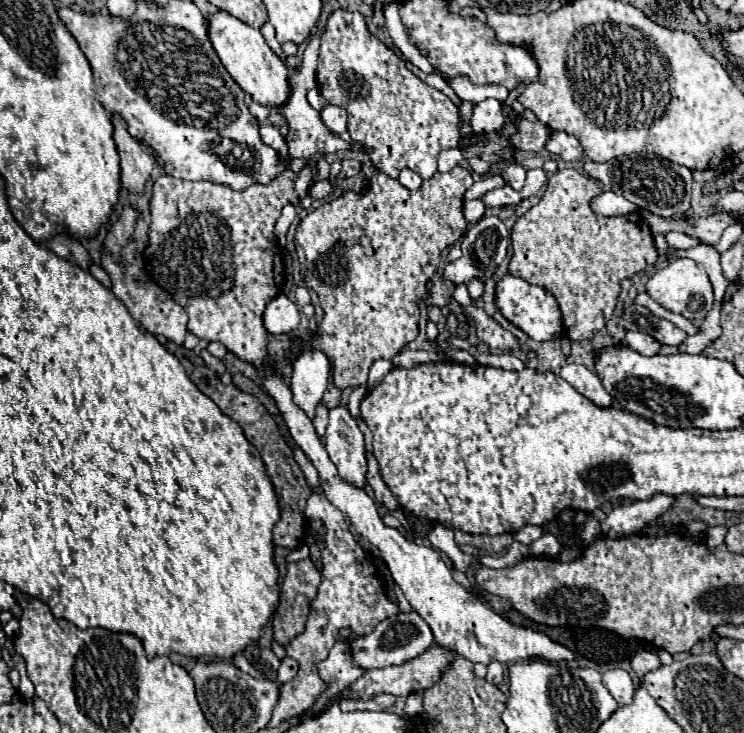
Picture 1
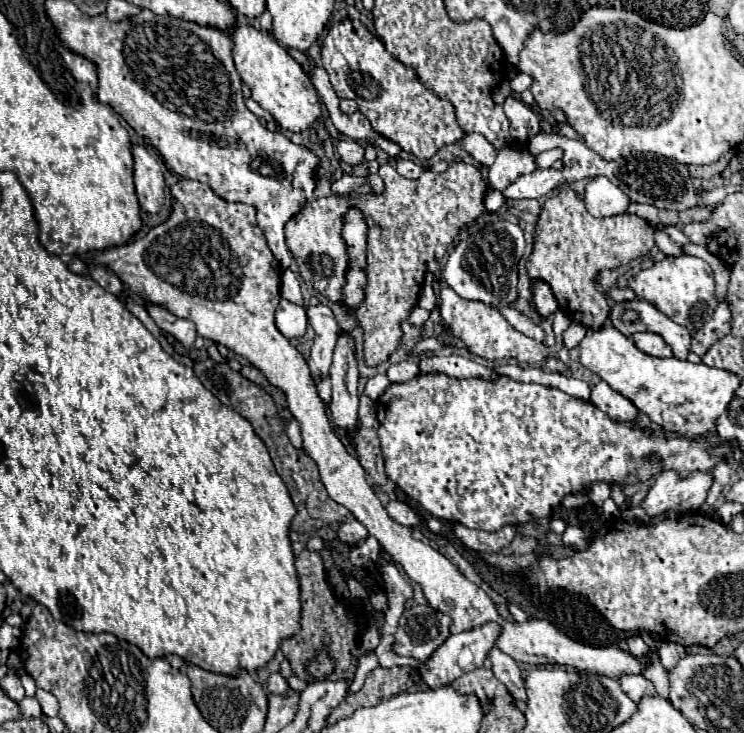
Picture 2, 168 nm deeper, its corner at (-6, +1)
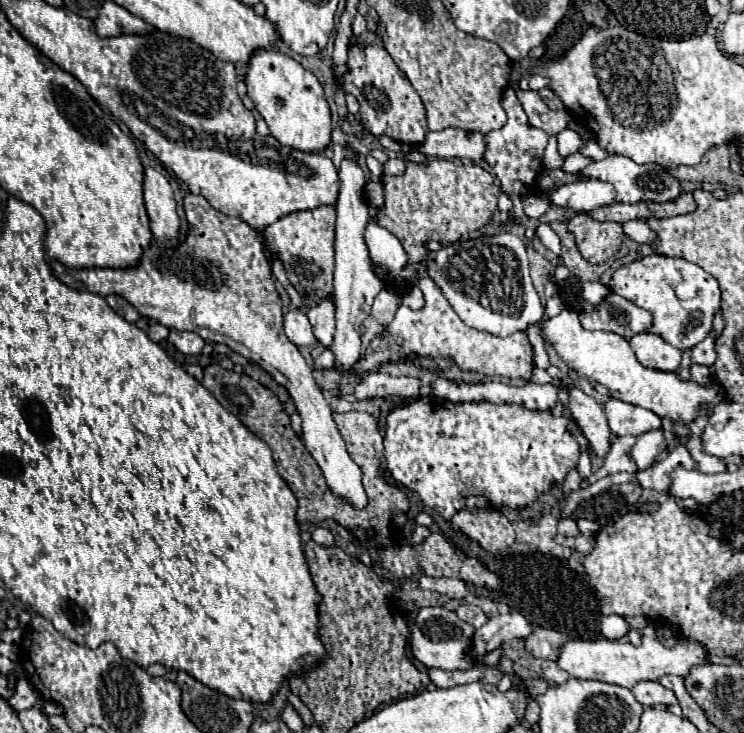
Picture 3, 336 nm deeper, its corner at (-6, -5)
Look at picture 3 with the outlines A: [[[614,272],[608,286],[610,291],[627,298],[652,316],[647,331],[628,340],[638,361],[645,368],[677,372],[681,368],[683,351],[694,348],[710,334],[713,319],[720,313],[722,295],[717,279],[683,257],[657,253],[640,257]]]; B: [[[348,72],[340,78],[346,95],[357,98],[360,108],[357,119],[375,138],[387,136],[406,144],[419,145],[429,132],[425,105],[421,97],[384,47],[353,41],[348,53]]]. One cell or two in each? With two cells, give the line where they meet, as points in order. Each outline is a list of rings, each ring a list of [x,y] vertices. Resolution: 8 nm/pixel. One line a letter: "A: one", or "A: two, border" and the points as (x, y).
A: two, border (646, 332), (660, 335), (682, 351)
B: one

